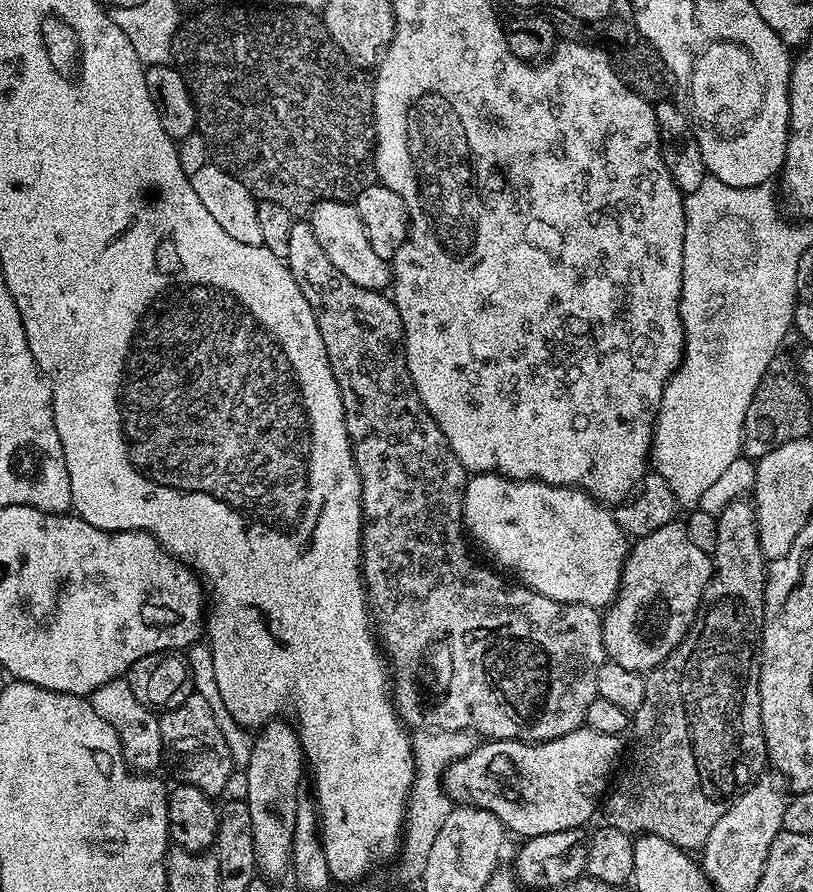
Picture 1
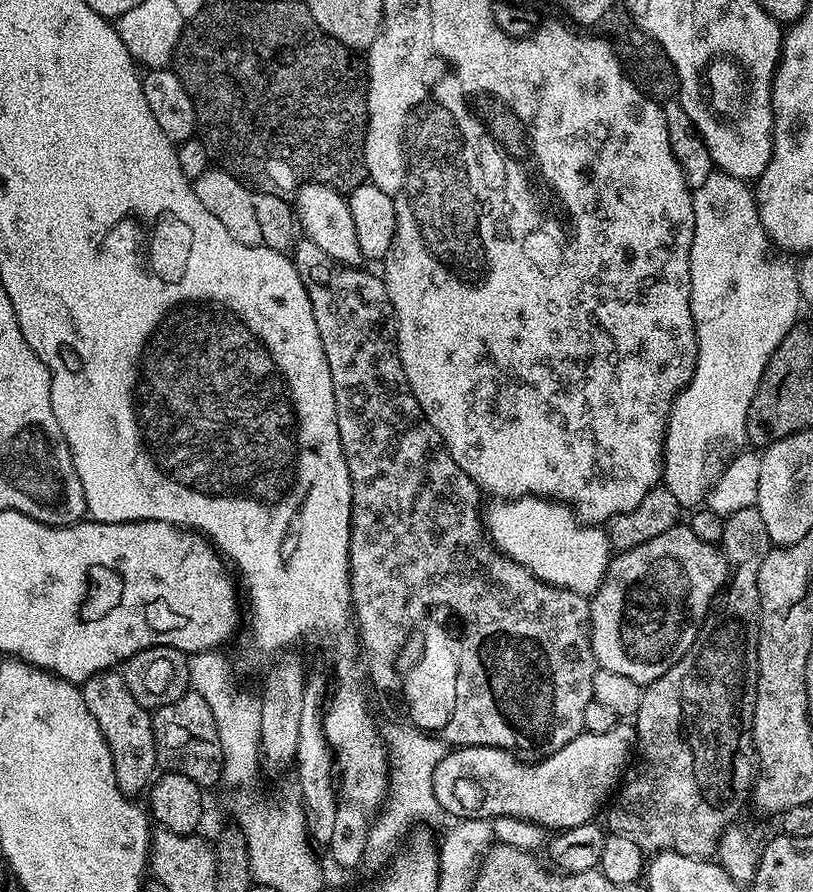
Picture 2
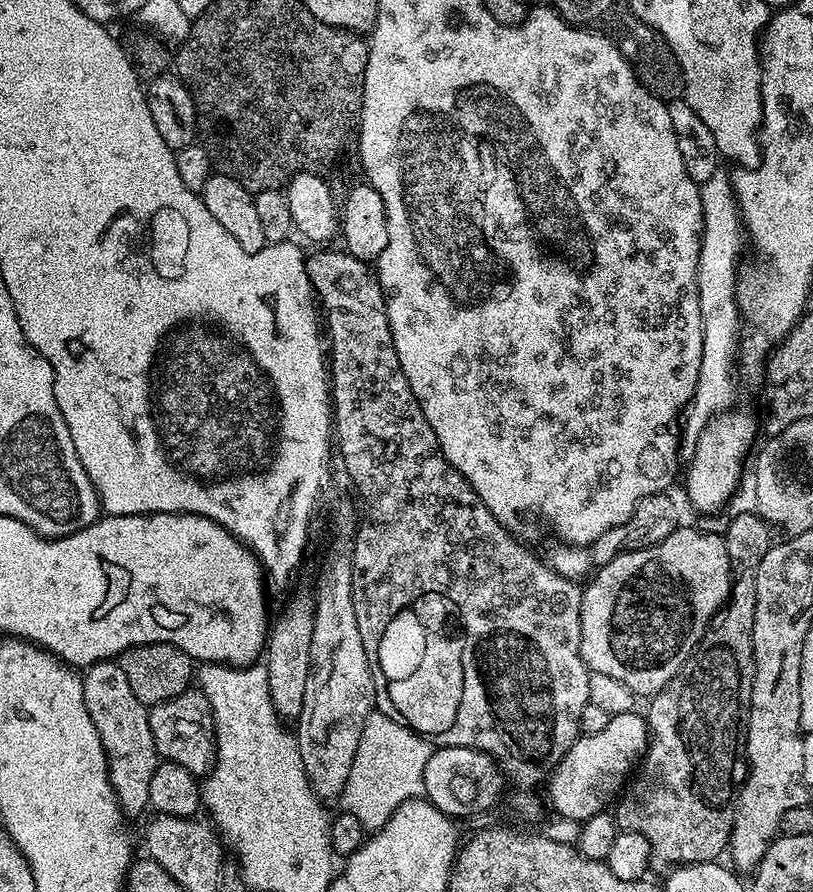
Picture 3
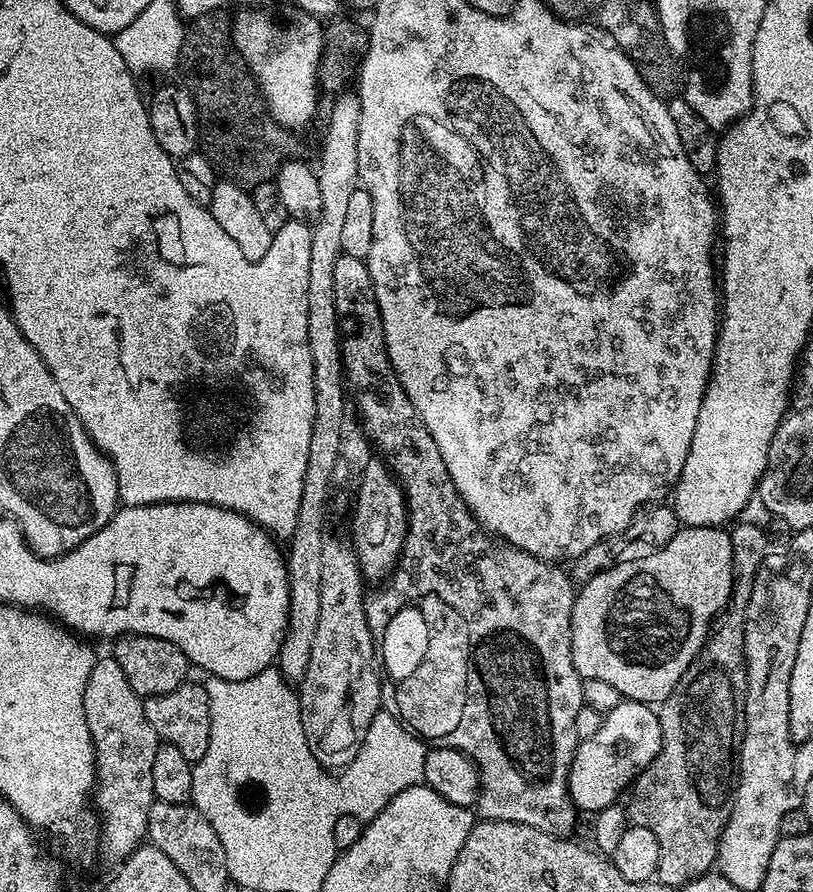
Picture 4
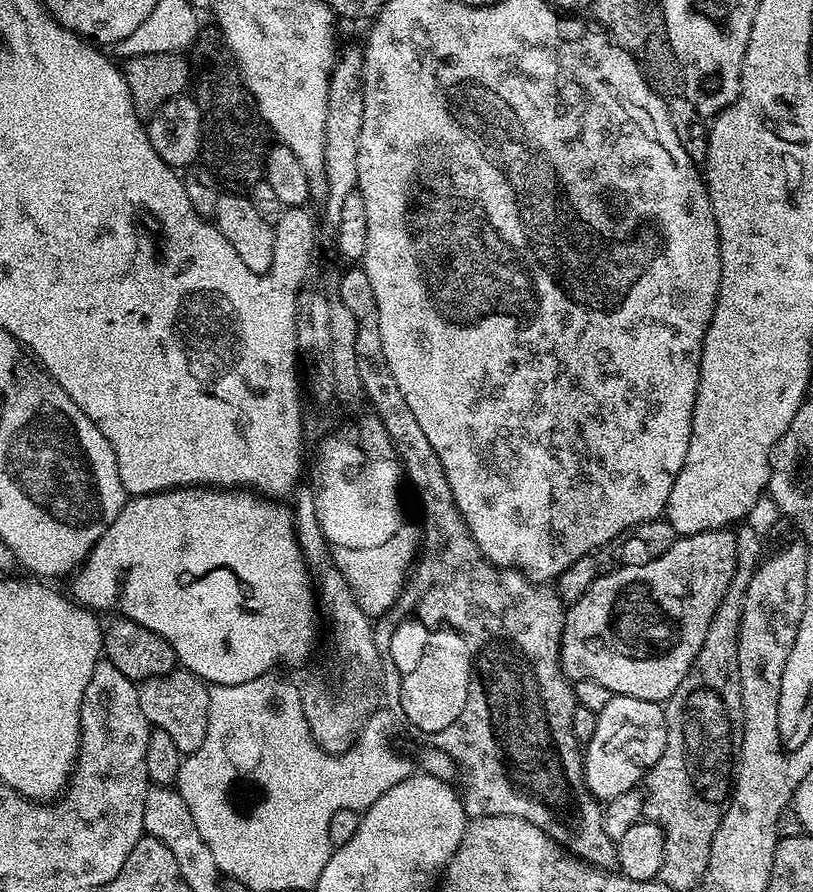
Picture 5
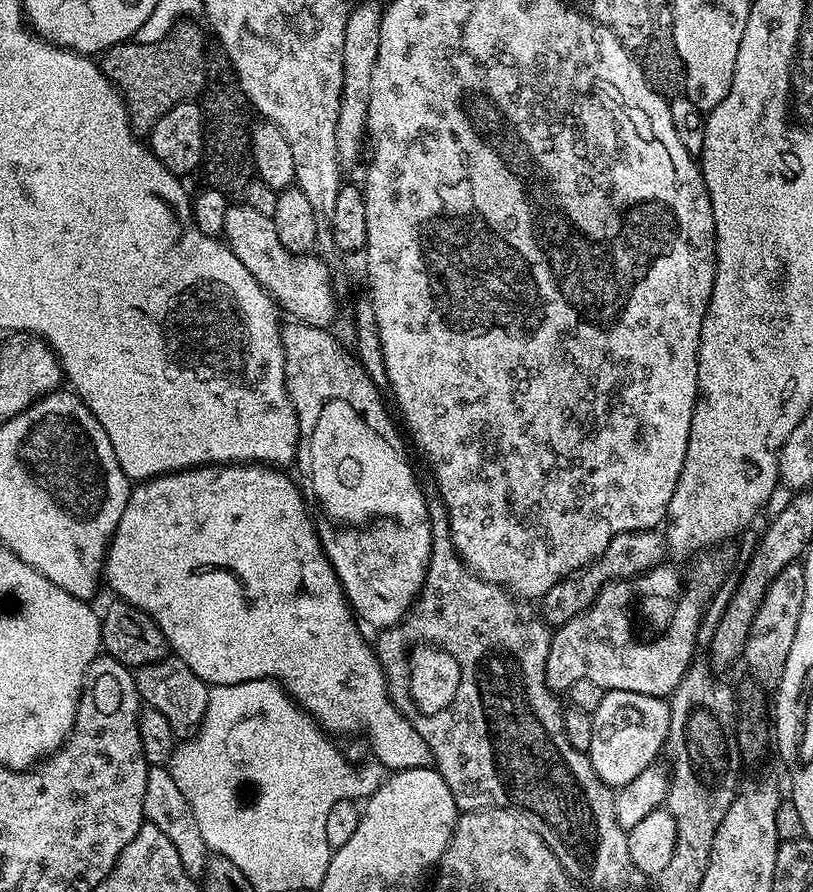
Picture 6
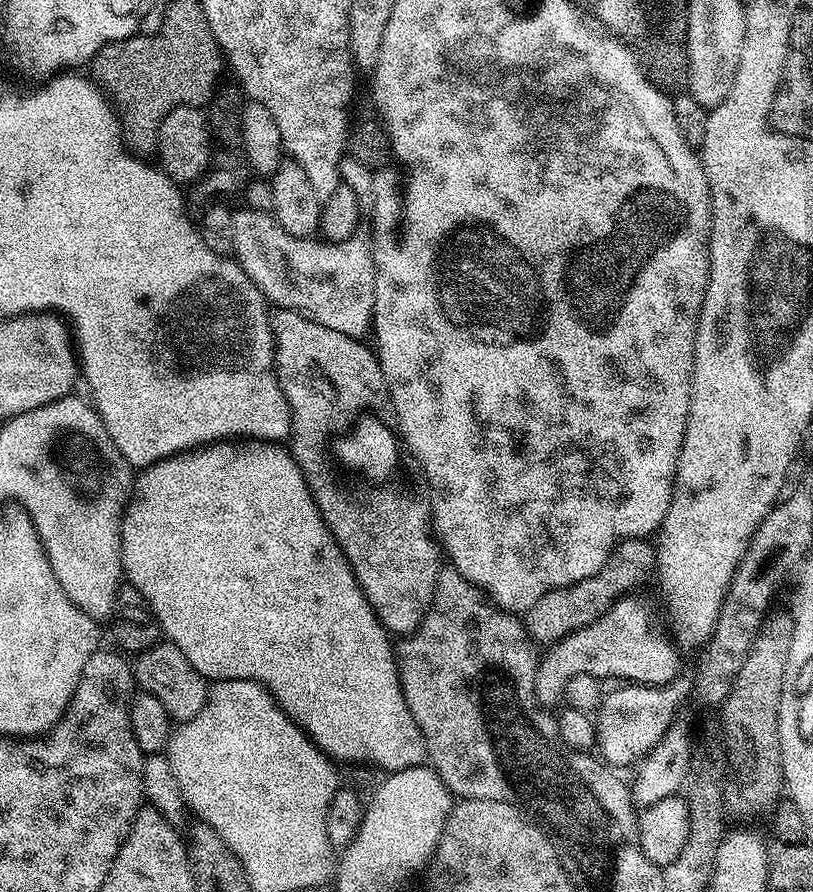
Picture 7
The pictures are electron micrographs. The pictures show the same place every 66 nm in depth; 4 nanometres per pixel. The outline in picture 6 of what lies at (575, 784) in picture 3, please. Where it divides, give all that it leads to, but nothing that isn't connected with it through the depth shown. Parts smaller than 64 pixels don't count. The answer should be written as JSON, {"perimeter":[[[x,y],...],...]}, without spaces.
{"perimeter":[[[608,690],[598,702],[598,710],[591,714],[594,738],[590,742],[590,759],[598,778],[609,788],[615,790],[634,782],[646,766],[657,763],[656,755],[665,751],[670,730],[670,703],[665,697]]]}

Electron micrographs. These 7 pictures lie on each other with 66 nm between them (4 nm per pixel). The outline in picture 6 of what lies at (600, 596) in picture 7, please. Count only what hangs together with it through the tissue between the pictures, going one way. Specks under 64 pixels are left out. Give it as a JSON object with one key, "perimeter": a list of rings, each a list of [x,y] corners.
{"perimeter":[[[655,528],[617,534],[610,546],[606,546],[604,553],[587,568],[550,586],[550,590],[546,590],[546,594],[539,597],[538,611],[549,626],[570,622],[570,618],[574,618],[595,602],[597,594],[602,591],[605,584],[610,584],[613,580],[629,580],[631,576],[641,576],[644,572],[665,563],[667,556],[664,555],[669,555],[669,552],[665,533]]]}

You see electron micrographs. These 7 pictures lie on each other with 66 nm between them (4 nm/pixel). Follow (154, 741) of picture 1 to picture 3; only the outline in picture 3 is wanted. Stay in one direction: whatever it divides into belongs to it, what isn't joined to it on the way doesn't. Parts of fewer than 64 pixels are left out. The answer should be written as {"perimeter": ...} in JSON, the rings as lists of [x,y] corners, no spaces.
{"perimeter":[[[115,659],[96,661],[82,679],[90,722],[94,722],[94,730],[98,730],[98,738],[108,755],[108,778],[121,809],[129,817],[136,816],[149,807],[150,778],[154,778],[158,763],[154,734],[150,734],[149,709],[134,698],[134,690],[130,690],[130,682],[126,682],[126,674],[122,674],[122,666]]]}

